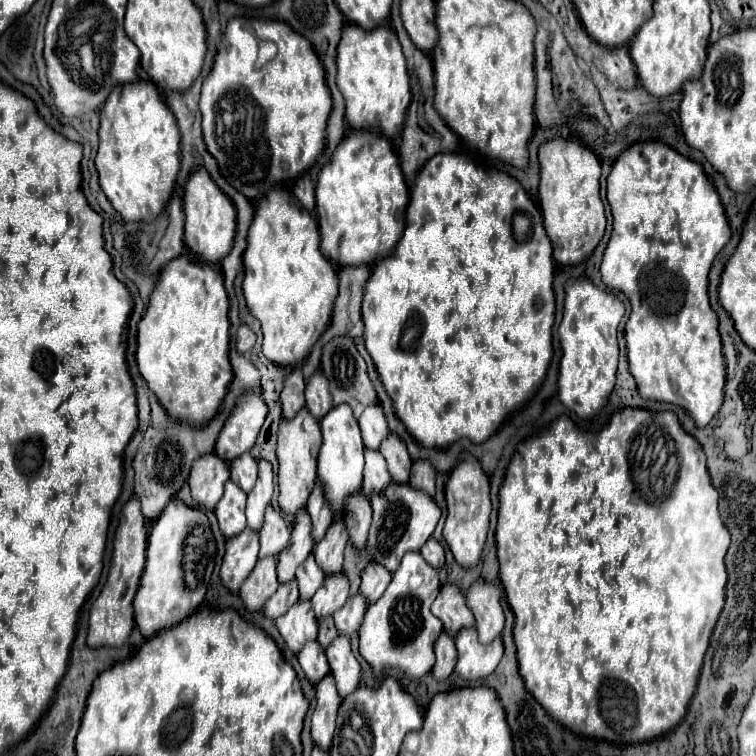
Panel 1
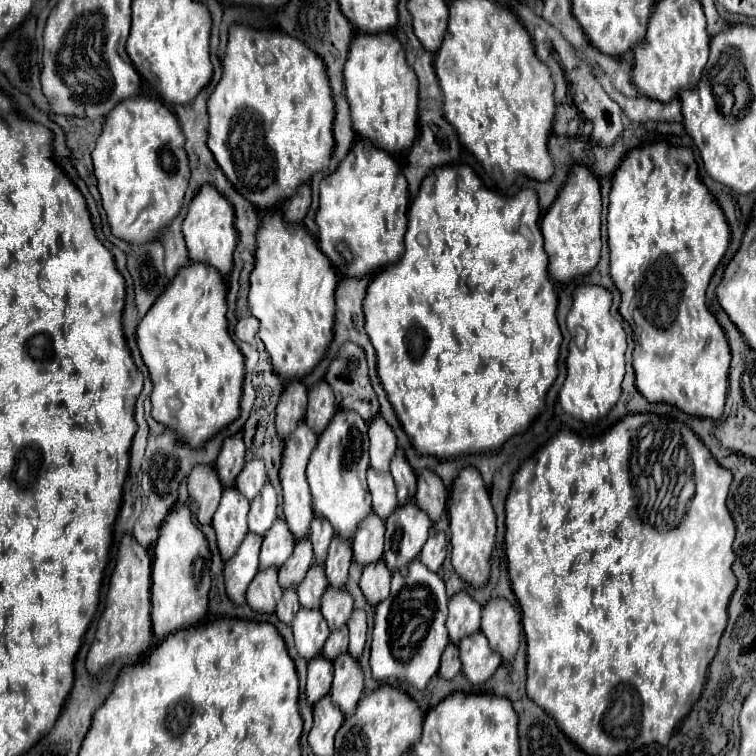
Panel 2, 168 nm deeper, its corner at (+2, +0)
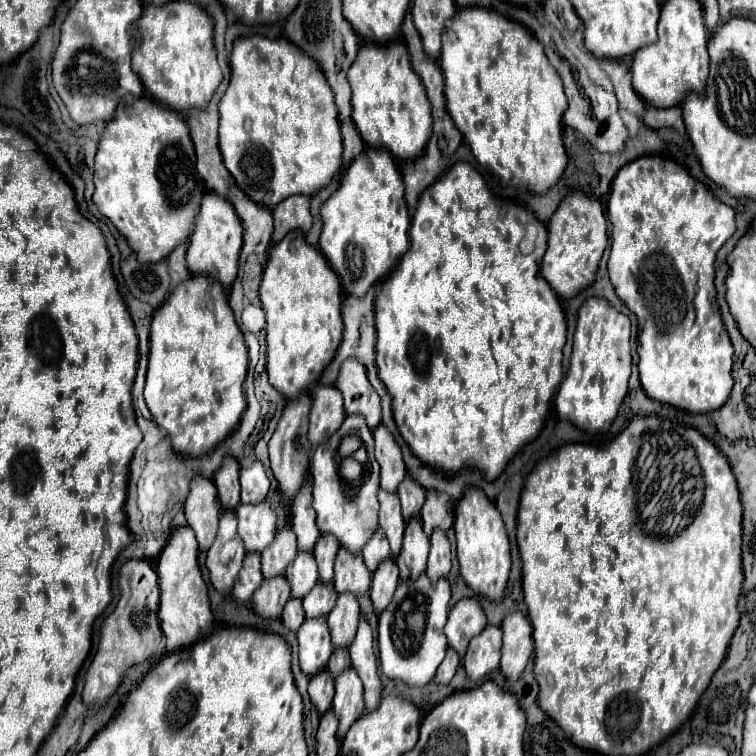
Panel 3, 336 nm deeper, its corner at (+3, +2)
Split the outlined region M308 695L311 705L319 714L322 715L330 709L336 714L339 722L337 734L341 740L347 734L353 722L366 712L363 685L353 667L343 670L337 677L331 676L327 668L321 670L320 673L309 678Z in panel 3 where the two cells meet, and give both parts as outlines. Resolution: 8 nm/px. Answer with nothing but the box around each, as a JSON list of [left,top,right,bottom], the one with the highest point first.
[[332,667,366,738],[308,668,334,714]]

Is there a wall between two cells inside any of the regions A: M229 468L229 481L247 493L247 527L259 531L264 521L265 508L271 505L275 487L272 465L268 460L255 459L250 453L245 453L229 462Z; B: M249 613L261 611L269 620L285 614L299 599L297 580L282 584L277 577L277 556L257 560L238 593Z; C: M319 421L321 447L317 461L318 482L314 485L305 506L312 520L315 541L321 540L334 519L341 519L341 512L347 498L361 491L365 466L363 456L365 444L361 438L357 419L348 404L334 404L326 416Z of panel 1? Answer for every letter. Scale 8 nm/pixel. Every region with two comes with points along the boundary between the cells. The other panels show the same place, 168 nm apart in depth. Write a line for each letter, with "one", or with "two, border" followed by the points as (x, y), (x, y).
A: two, border (257, 459), (255, 482), (247, 493)
B: two, border (281, 583), (265, 600), (261, 611)
C: two, border (317, 482), (322, 486), (327, 500), (334, 511), (335, 518)

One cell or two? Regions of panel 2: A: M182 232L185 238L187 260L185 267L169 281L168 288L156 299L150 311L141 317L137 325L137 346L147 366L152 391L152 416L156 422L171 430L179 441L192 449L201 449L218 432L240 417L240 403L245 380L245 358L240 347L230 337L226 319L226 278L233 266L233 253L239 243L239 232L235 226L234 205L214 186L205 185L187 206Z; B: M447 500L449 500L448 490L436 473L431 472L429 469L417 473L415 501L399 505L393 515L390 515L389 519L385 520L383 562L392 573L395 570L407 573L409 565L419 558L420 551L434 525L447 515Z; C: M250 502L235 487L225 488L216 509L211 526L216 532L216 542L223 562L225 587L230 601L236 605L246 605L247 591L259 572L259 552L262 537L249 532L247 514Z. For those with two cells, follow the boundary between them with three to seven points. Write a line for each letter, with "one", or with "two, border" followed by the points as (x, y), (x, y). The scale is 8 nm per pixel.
A: two, border (188, 262), (201, 261), (207, 263), (225, 278)
B: two, border (415, 500), (415, 503), (426, 514), (433, 525)
C: two, border (248, 530), (237, 550), (225, 562)

